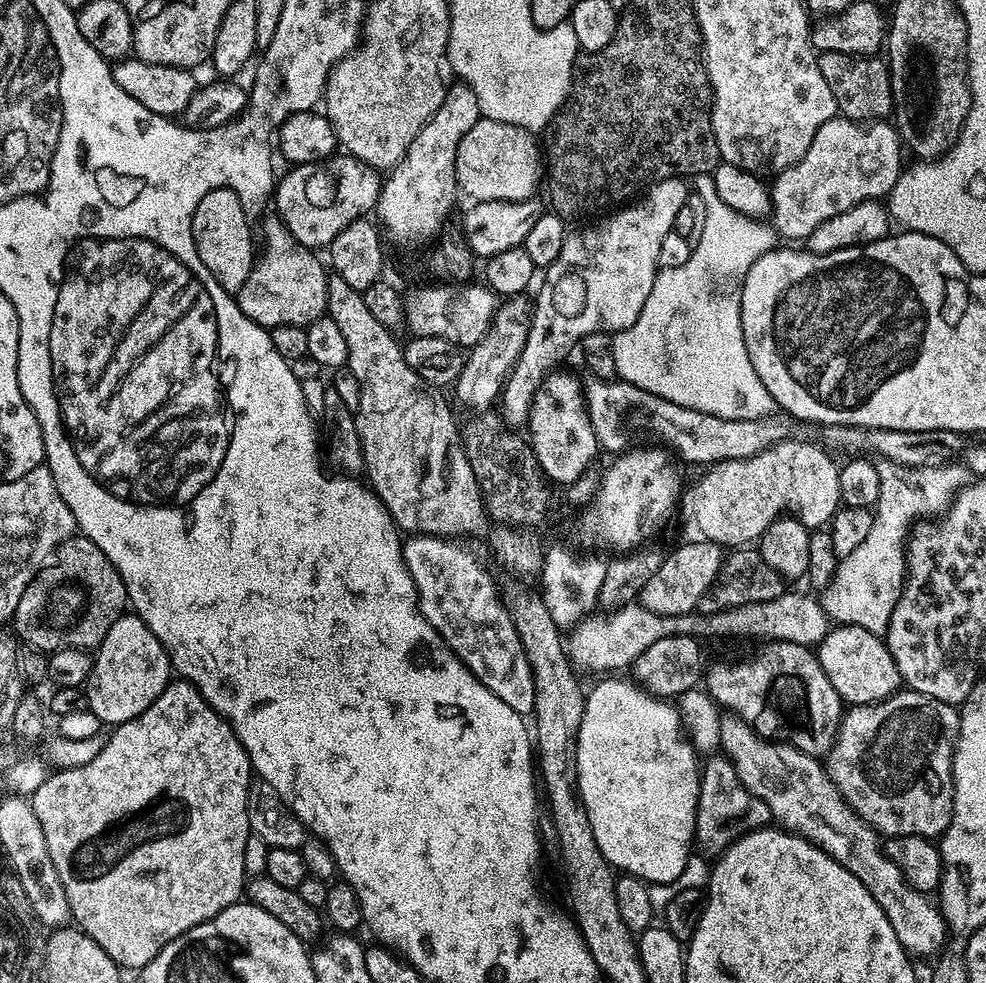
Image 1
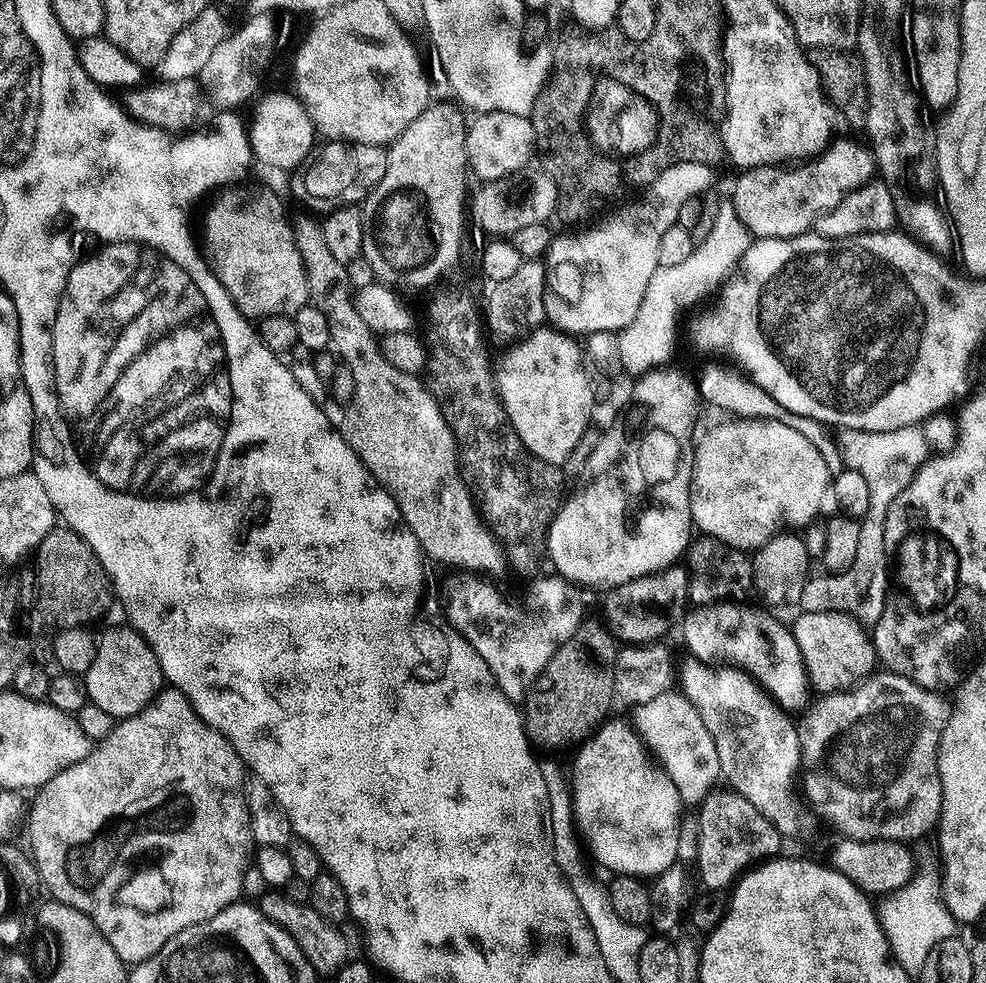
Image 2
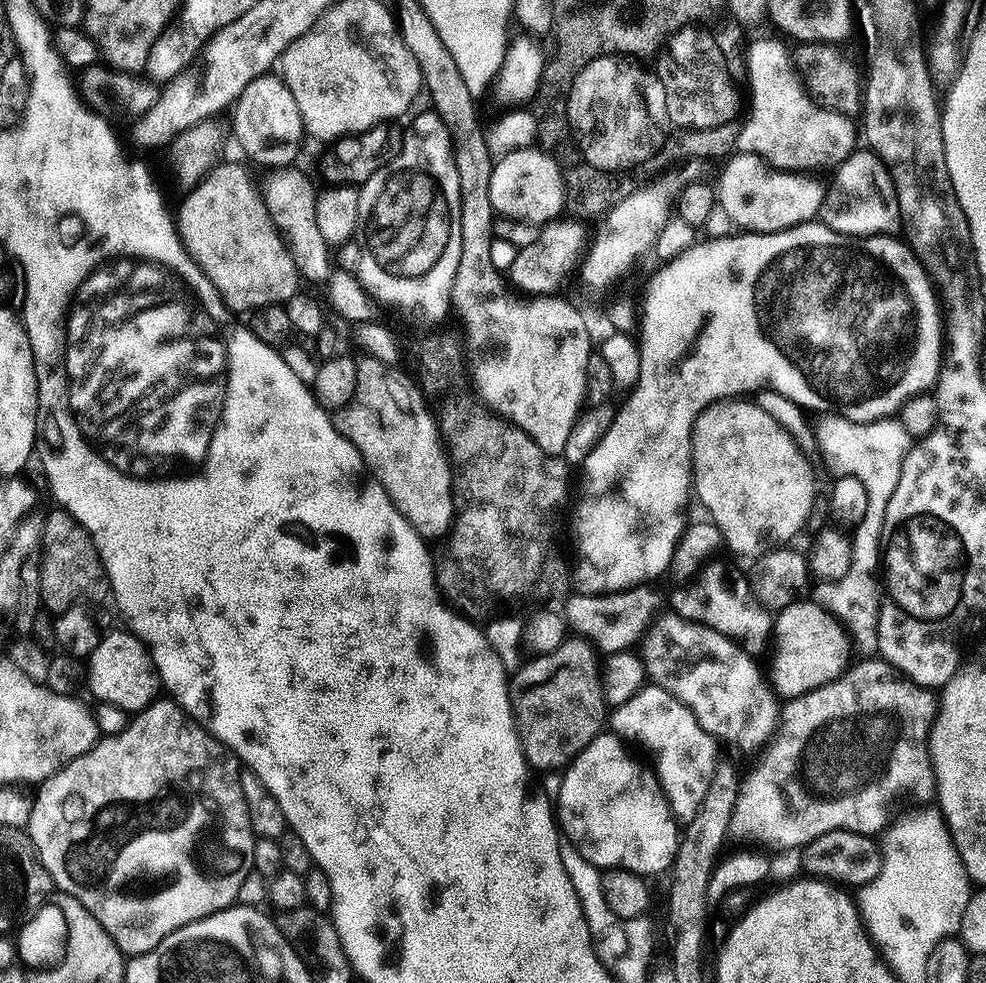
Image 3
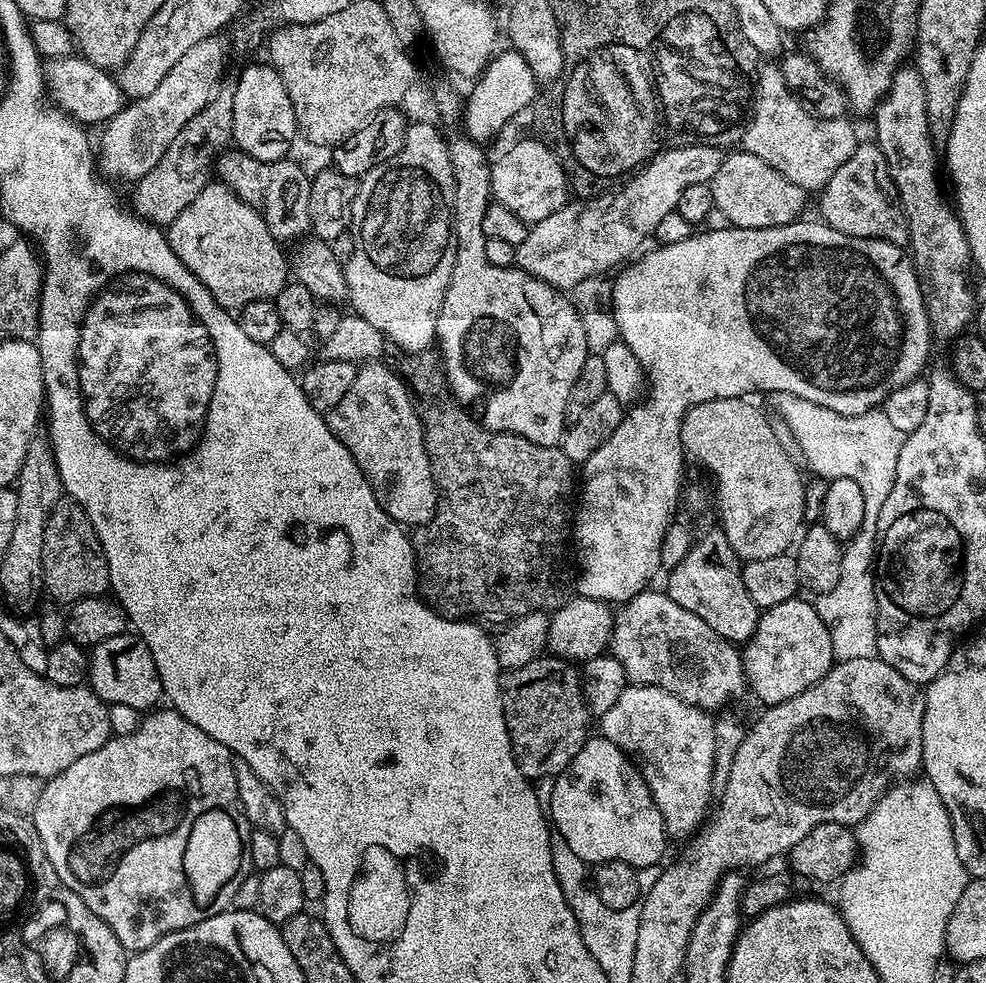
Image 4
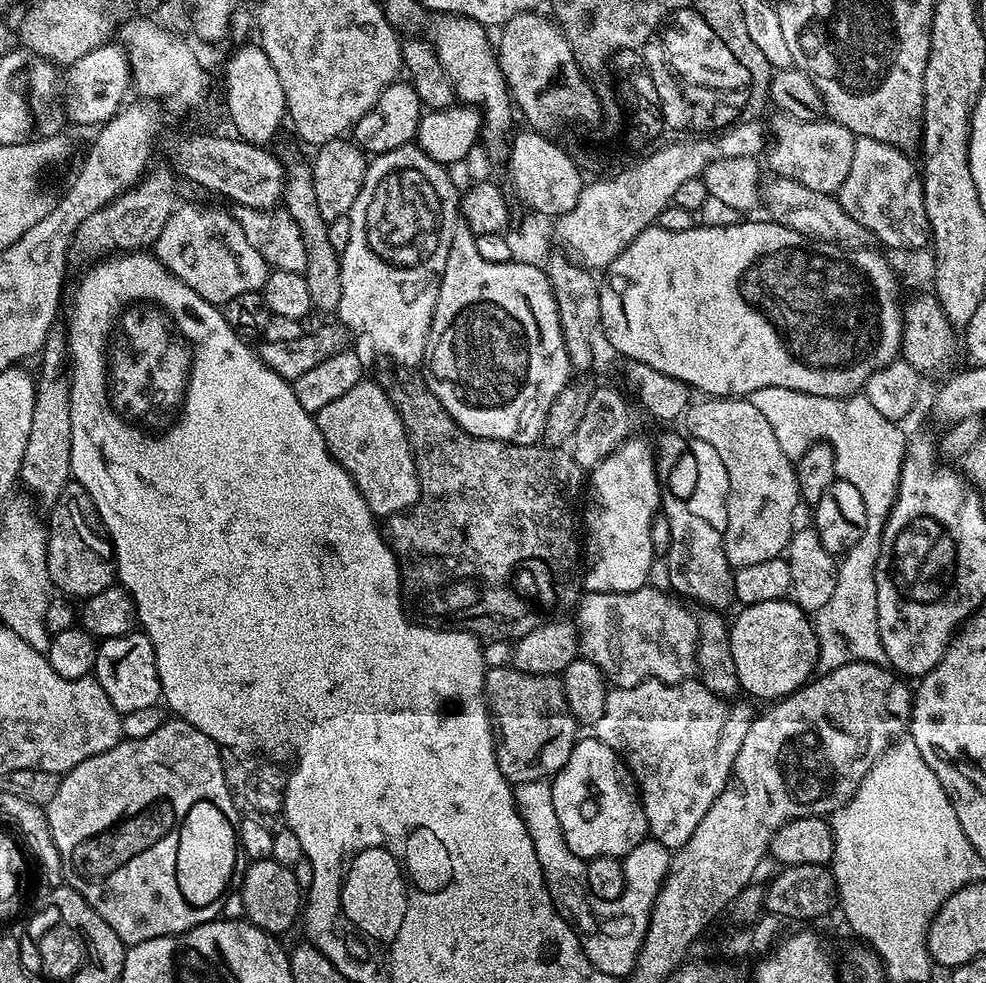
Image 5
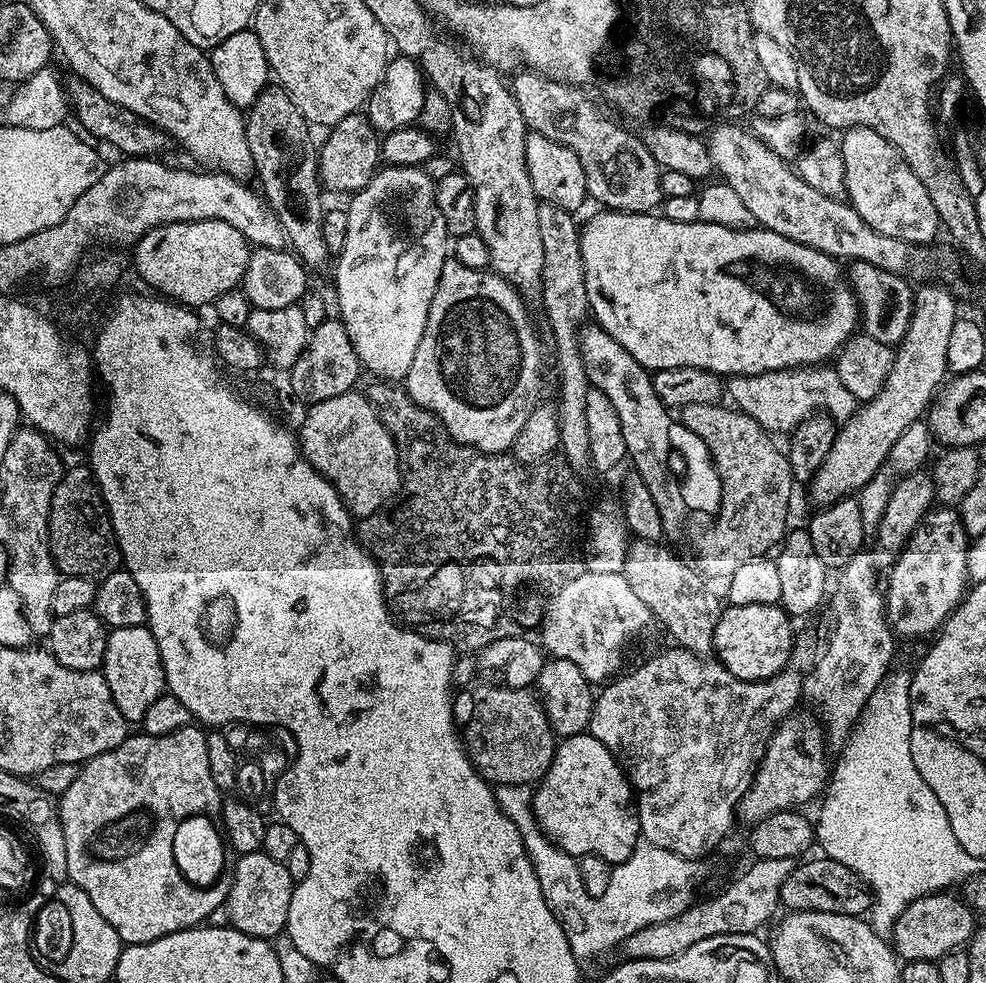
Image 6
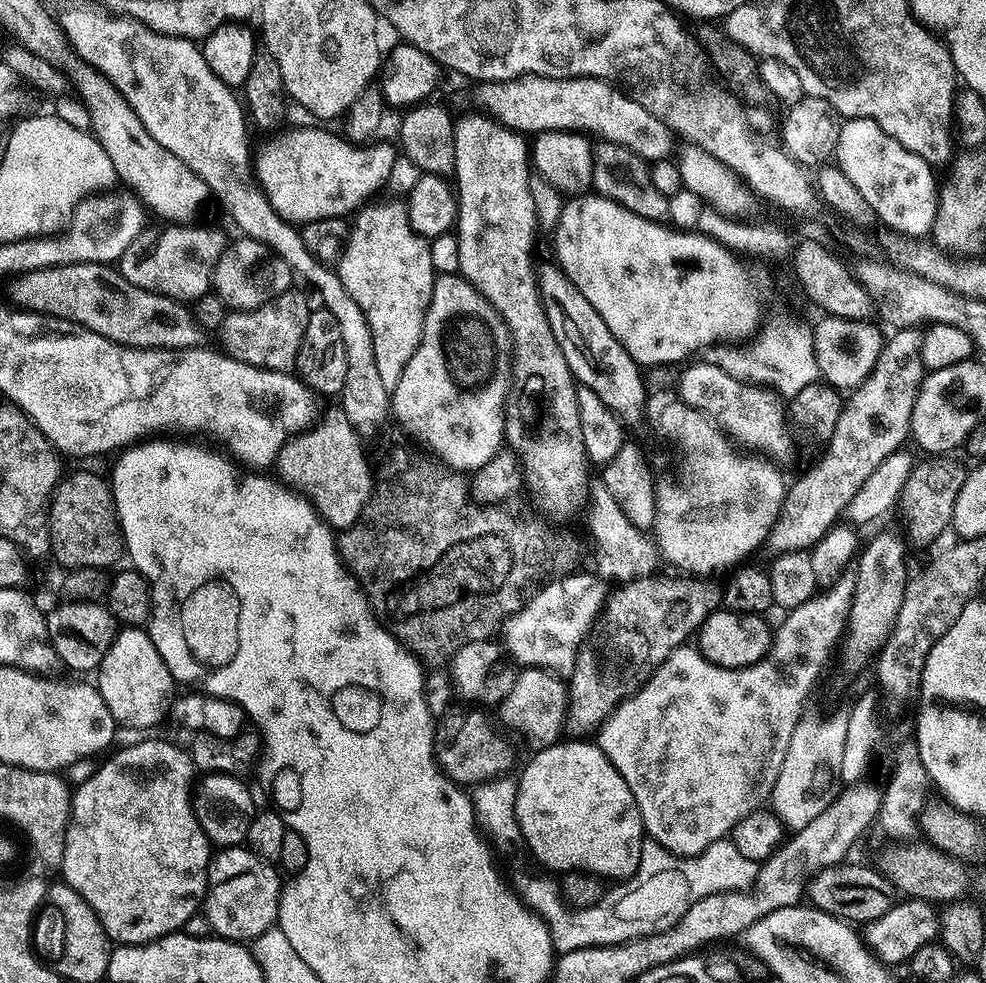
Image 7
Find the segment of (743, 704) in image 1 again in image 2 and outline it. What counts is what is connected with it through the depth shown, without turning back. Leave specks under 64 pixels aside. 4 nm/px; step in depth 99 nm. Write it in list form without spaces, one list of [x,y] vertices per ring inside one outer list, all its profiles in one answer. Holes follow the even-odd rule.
[[[712,606],[701,611],[704,613],[701,614],[700,621],[693,626],[692,633],[688,636],[688,648],[692,651],[691,655],[702,664],[731,666],[733,669],[743,672],[774,700],[783,700],[792,712],[799,711],[799,708],[807,709],[810,704],[810,699],[808,700],[808,692],[810,693],[808,671],[802,662],[802,650],[798,650],[798,642],[794,638],[791,627],[787,623],[779,624],[776,620],[759,616],[756,612],[740,612],[737,616],[732,612],[726,612],[719,620],[720,610],[719,607]]]

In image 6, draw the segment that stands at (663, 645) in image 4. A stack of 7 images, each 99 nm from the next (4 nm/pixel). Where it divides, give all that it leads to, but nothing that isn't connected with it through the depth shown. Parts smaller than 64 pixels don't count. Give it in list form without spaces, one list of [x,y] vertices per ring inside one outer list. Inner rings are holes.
[[[586,570],[578,578],[564,584],[562,590],[552,599],[548,612],[544,615],[544,623],[538,629],[538,640],[549,657],[574,662],[574,666],[582,670],[589,684],[600,686],[611,681],[621,671],[619,668],[624,664],[624,647],[639,632],[646,631],[648,623],[653,623],[653,620],[652,611],[646,606],[646,602],[642,602],[642,598],[638,598],[638,594],[634,594],[623,572],[598,574]]]

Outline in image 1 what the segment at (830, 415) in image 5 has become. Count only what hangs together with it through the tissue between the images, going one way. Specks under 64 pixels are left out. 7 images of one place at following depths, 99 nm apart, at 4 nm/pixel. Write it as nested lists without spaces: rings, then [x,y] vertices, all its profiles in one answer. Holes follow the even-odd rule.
[[[880,458],[875,461],[880,485],[874,505],[874,526],[870,526],[870,535],[853,552],[840,557],[840,565],[837,566],[836,573],[818,596],[820,605],[824,607],[829,621],[835,622],[837,625],[862,626],[862,630],[870,630],[870,634],[878,637],[883,637],[887,633],[888,623],[894,614],[894,606],[902,599],[904,591],[906,539],[910,534],[910,525],[917,518],[930,518],[933,517],[930,515],[934,512],[938,514],[947,509],[958,486],[963,485],[969,479],[970,473],[967,468],[963,466],[955,468],[954,465],[955,463],[949,462],[912,468],[893,460]]]

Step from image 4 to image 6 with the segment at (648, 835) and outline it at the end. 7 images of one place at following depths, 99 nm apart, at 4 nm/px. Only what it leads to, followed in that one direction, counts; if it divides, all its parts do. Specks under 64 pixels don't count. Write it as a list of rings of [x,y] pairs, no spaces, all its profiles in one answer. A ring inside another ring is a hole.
[[[590,734],[565,736],[557,743],[556,754],[546,774],[534,788],[532,809],[540,828],[563,852],[577,858],[582,856],[601,856],[606,862],[618,865],[626,862],[641,843],[640,814],[636,810],[636,798],[632,783],[624,775],[623,767],[612,755],[612,751],[598,738]]]

